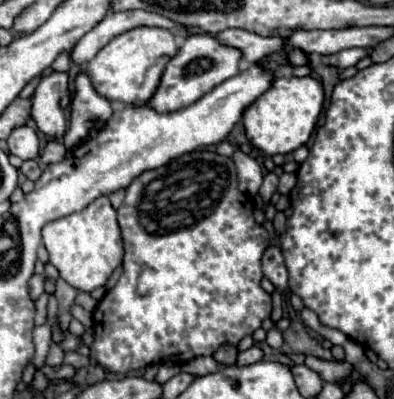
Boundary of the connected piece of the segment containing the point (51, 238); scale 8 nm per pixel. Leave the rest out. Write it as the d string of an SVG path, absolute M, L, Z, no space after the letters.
M104 195L96 197L86 209L48 223L42 229L42 239L50 253L50 263L58 269L60 277L80 291L92 291L106 285L124 255L116 211Z

